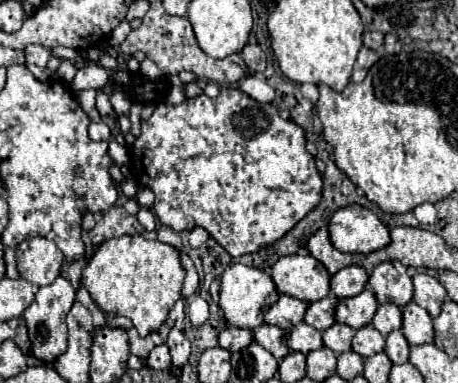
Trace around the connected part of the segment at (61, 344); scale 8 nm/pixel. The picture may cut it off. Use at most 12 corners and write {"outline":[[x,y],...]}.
{"outline":[[59,275],[25,309],[33,355],[55,361],[67,349],[65,317],[75,289]]}

